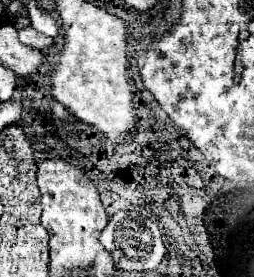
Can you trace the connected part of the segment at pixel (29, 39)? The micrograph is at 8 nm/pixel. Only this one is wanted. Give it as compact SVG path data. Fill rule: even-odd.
M32 26L18 30L18 40L20 40L22 44L26 44L26 46L32 46L32 48L38 48L38 50L50 48L50 46L54 44L54 40L52 40L52 38L48 38L48 36L44 36L44 34L36 32Z

